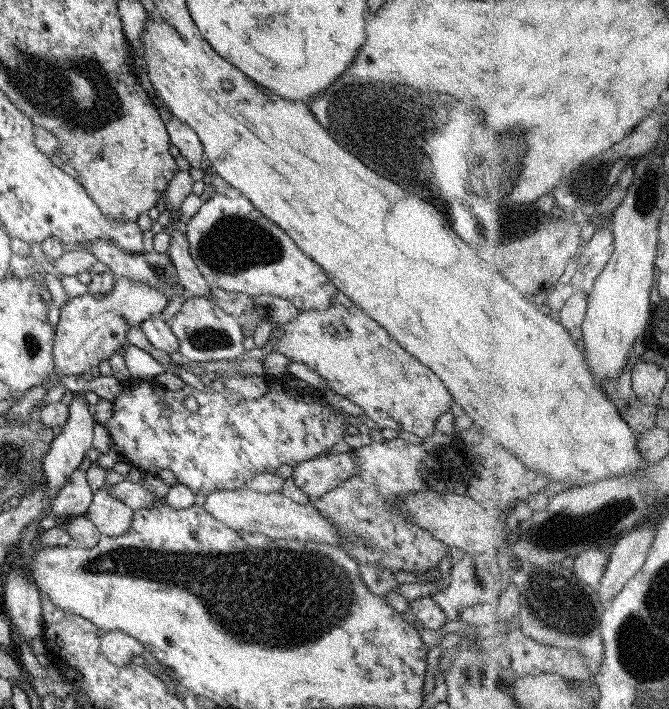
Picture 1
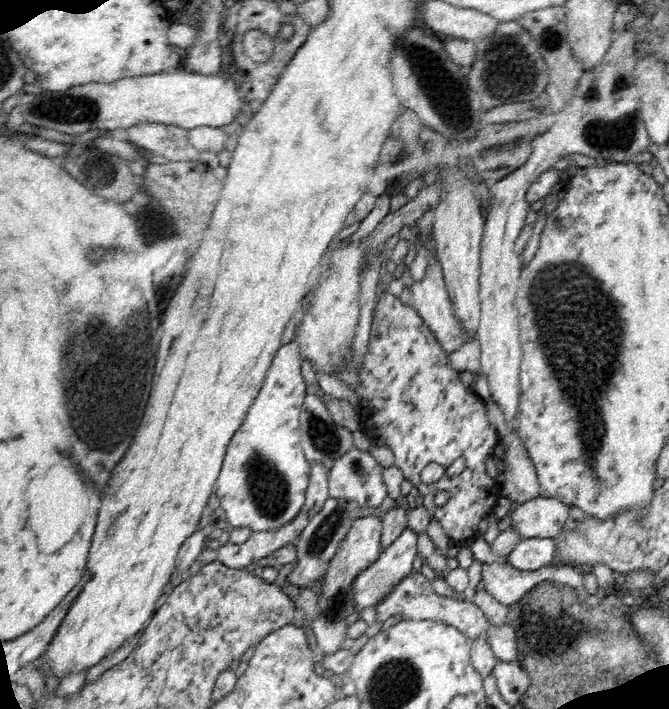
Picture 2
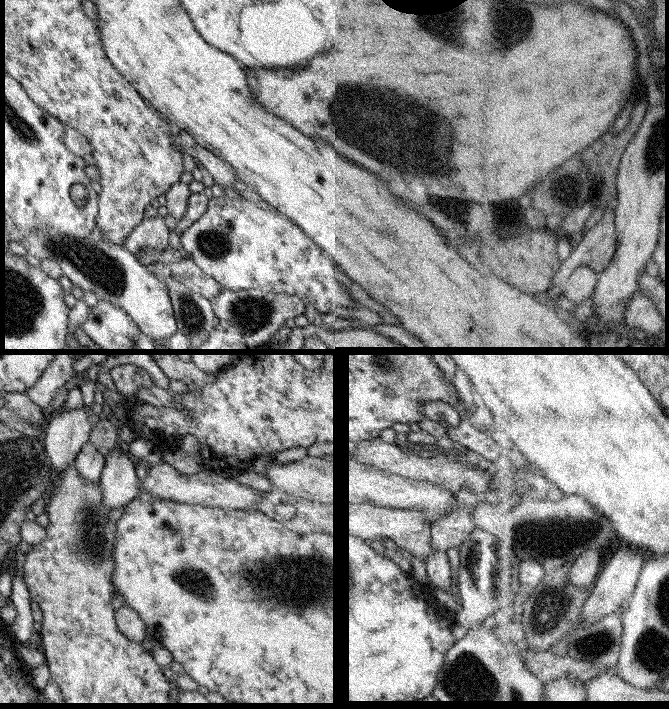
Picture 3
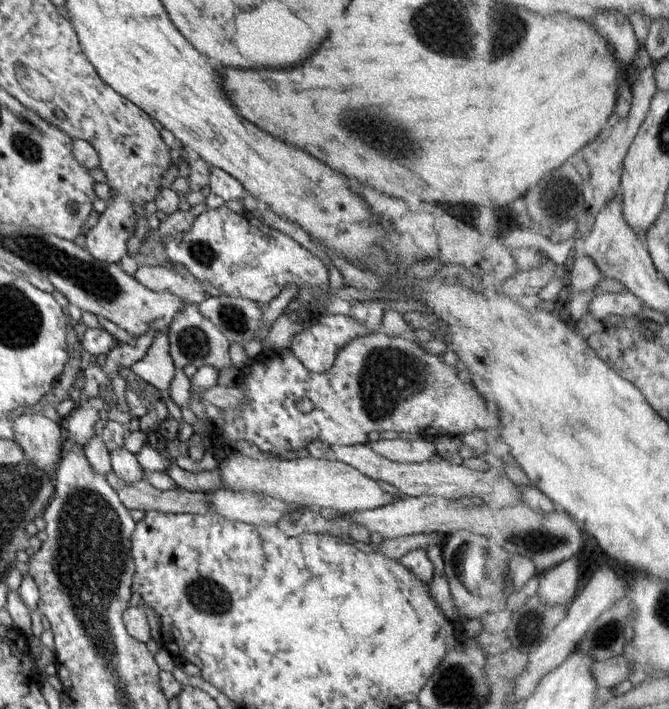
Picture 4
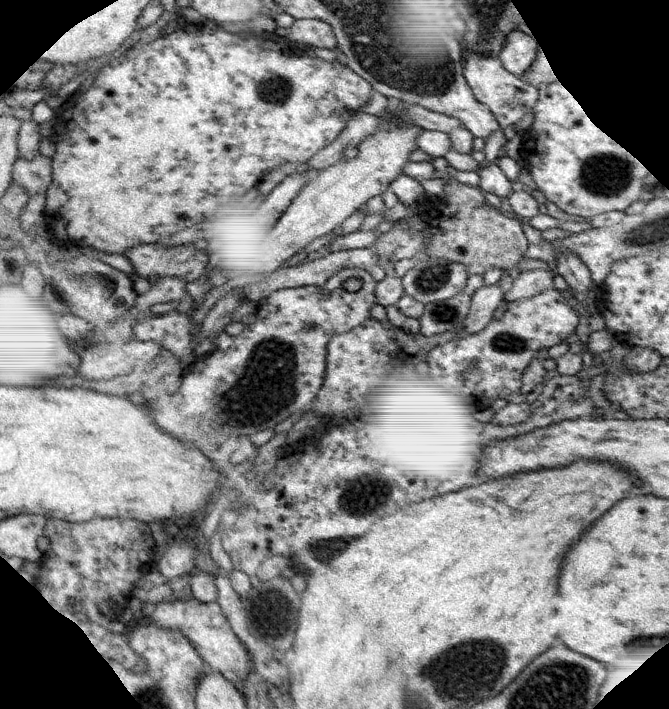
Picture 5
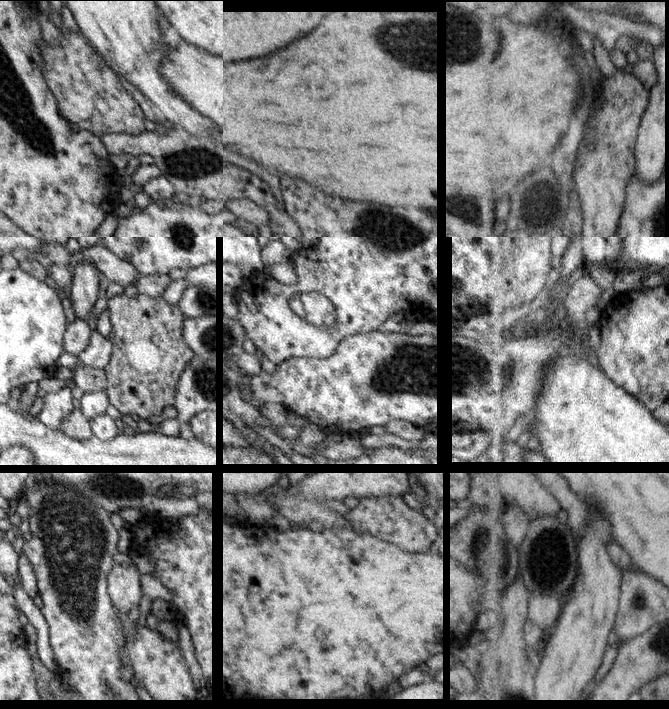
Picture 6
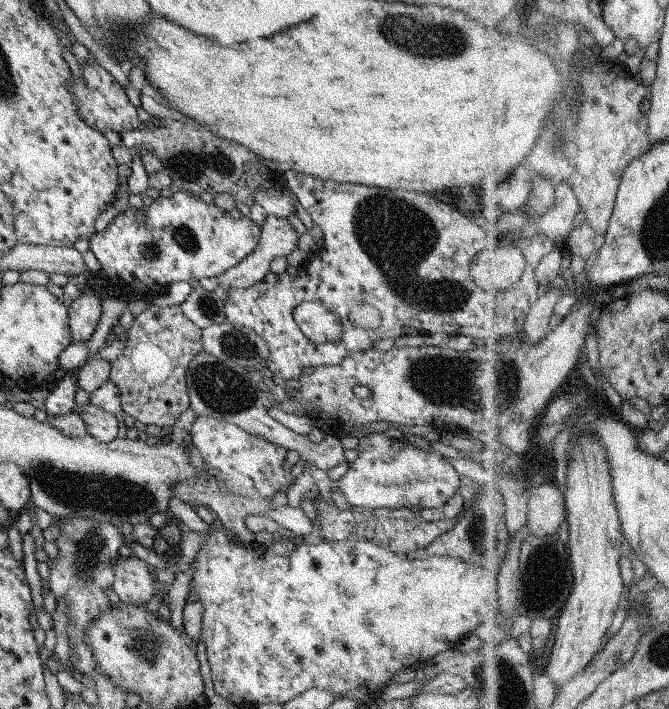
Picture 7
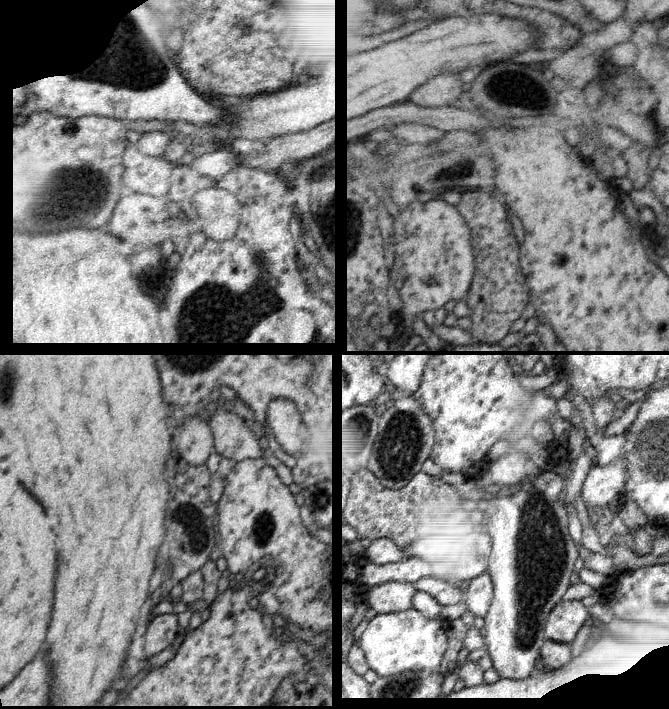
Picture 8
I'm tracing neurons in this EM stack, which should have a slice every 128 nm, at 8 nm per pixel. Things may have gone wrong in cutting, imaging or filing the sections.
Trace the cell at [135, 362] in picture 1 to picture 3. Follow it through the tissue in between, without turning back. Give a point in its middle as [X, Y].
[111, 329]

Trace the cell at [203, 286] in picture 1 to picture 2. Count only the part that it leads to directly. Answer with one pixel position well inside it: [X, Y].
[258, 546]

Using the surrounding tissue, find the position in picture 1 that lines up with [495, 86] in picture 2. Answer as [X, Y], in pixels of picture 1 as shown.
[539, 591]

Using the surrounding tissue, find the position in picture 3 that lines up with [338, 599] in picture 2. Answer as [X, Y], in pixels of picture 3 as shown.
[106, 275]

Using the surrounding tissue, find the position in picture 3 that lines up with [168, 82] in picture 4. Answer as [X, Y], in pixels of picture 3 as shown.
[179, 73]

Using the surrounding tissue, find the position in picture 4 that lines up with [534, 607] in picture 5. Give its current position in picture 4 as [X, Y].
[346, 33]

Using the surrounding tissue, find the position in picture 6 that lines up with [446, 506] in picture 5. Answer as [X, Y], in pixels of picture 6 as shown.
[342, 178]

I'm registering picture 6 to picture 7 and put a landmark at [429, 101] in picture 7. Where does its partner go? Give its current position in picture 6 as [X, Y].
[419, 112]

